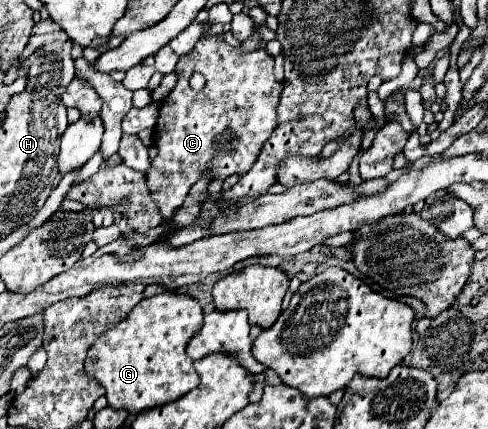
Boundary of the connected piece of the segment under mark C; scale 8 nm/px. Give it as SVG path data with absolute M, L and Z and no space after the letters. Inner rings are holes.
M221 34L201 38L189 56L181 56L177 74L177 86L159 108L155 126L159 154L147 172L147 186L163 220L173 218L205 170L213 170L219 180L249 172L257 152L261 152L277 126L277 106L283 92L281 82L273 74L273 58L265 48L243 52L229 46ZM193 72L203 74L203 90L189 86Z

